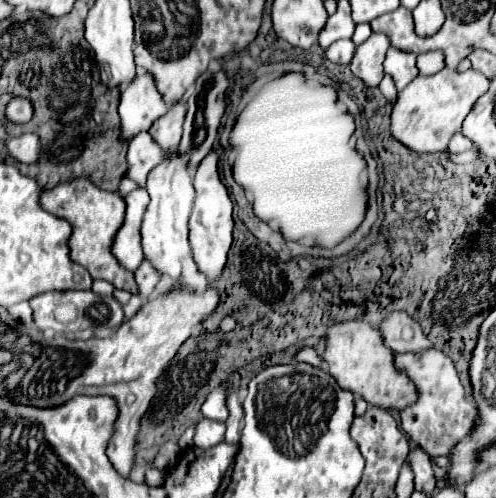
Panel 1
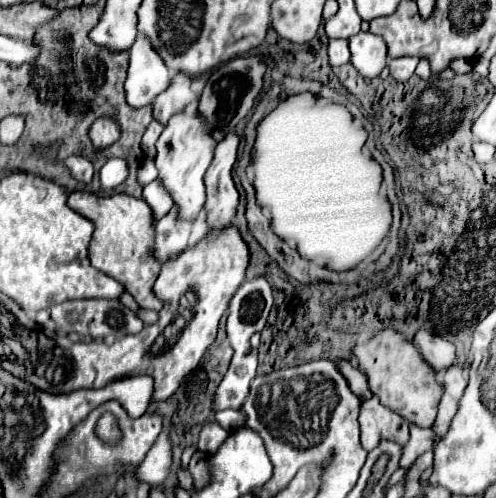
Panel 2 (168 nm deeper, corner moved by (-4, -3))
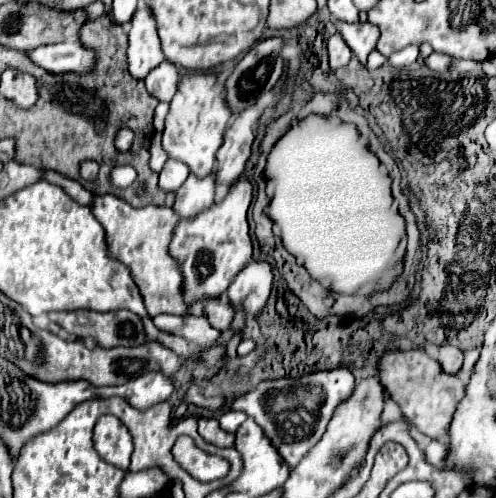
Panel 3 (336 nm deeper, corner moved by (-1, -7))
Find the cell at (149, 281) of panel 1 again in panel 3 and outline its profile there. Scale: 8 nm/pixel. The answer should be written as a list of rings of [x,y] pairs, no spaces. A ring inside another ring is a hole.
[[[214,171],[210,175],[206,175],[206,177],[188,175],[188,179],[182,183],[180,191],[176,191],[174,211],[182,219],[194,217],[196,213],[208,209],[214,203],[214,193],[216,193]]]

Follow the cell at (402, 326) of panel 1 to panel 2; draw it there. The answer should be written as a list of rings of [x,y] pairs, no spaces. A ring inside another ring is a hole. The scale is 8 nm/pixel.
[[[419,329],[413,335],[411,343],[415,343],[415,347],[431,369],[449,369],[455,361],[455,345],[425,329]]]

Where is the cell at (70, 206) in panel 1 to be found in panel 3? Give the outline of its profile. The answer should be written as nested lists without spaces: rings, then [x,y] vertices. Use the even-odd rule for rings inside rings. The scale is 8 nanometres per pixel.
[[[96,195],[92,213],[96,219],[102,223],[106,235],[108,235],[108,245],[110,245],[110,255],[120,259],[124,265],[130,267],[134,283],[140,287],[140,293],[144,297],[146,309],[150,317],[156,317],[158,313],[172,313],[172,315],[202,315],[204,301],[198,299],[192,305],[186,305],[184,295],[182,295],[182,271],[178,267],[178,261],[170,255],[168,243],[172,241],[174,229],[178,225],[178,215],[174,209],[168,207],[130,207],[122,199],[114,195]]]

